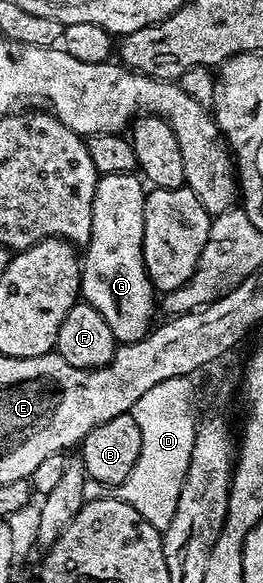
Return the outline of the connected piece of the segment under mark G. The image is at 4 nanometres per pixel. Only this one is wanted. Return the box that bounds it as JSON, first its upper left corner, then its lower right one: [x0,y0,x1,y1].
[79,172,157,343]

